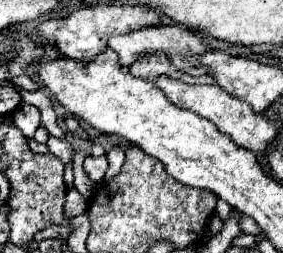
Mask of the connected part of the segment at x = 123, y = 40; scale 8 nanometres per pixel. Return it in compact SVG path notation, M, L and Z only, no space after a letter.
M159 26L159 28L141 28L137 32L129 32L129 34L123 34L123 36L111 36L109 38L109 48L113 48L119 56L119 64L123 64L123 68L131 66L137 58L145 56L145 54L153 54L153 52L165 52L173 66L191 74L191 76L201 76L205 74L203 68L199 68L195 64L195 60L199 56L203 56L203 52L211 52L213 48L209 48L195 32L187 30L187 28L181 28L181 26Z

